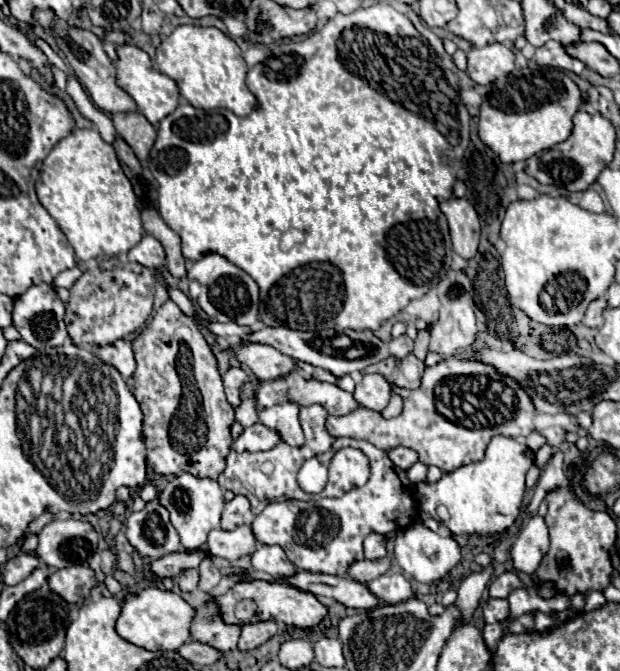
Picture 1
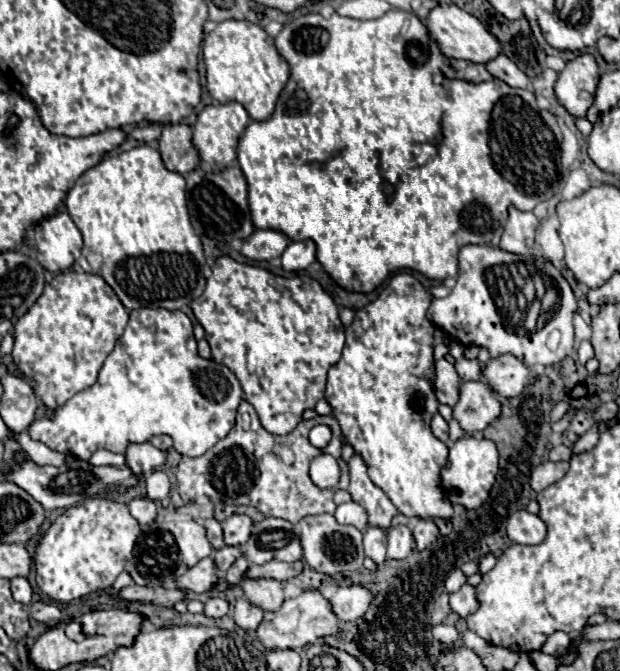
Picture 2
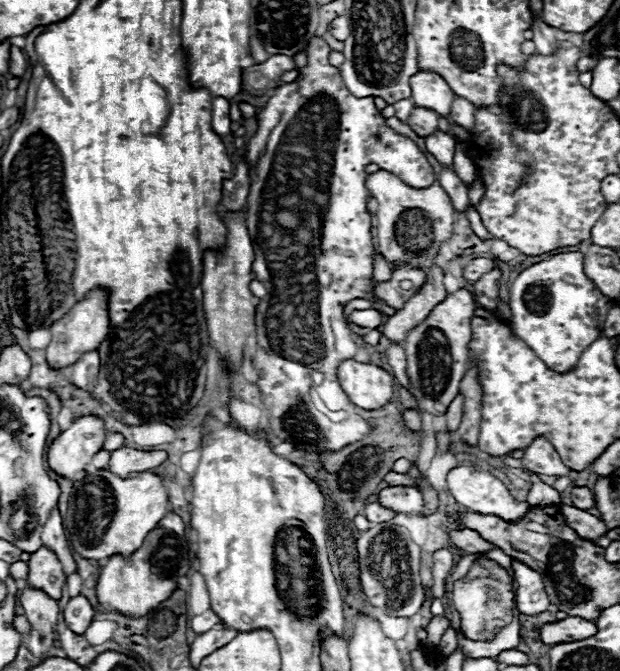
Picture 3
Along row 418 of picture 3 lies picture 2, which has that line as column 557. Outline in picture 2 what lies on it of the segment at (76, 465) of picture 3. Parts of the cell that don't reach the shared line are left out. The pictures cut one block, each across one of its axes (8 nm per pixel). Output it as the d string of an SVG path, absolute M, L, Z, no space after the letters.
M580 54L568 60L566 68L558 74L558 80L554 84L556 100L572 116L584 118L586 110L592 106L598 76L598 66L592 54Z

